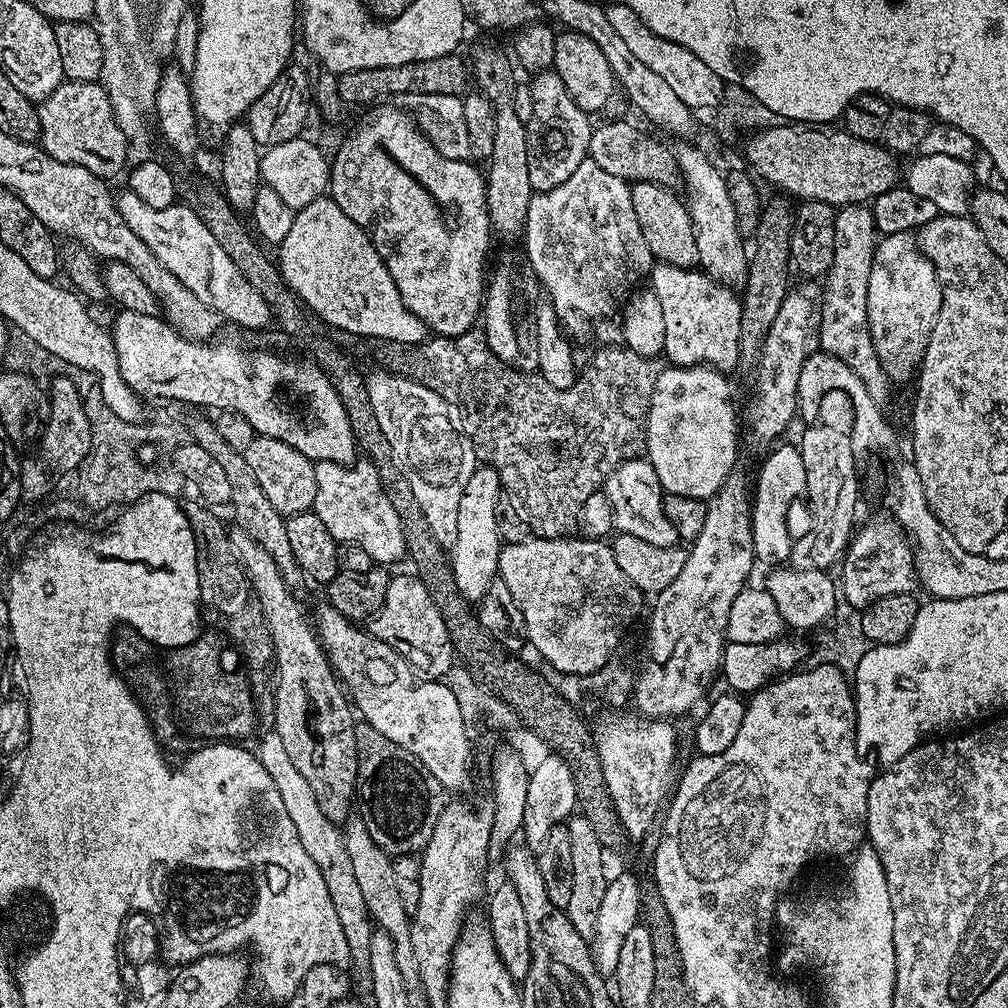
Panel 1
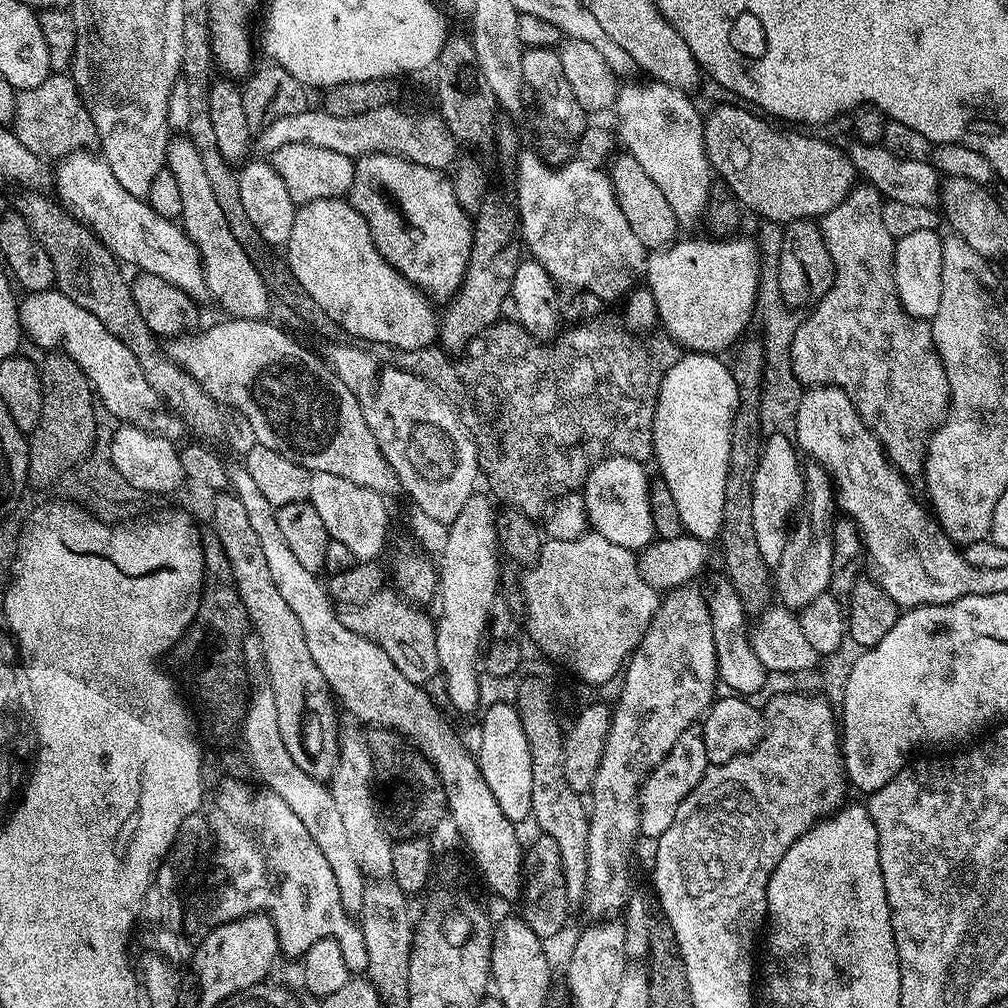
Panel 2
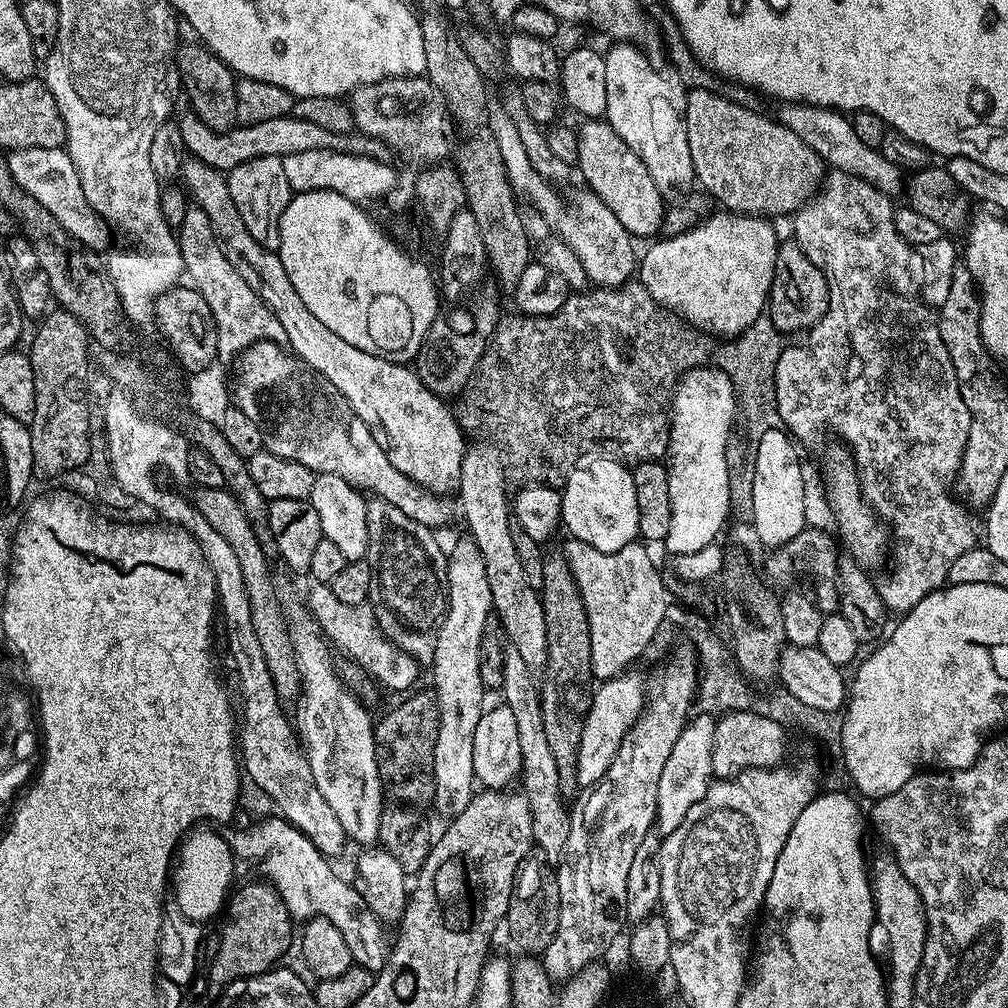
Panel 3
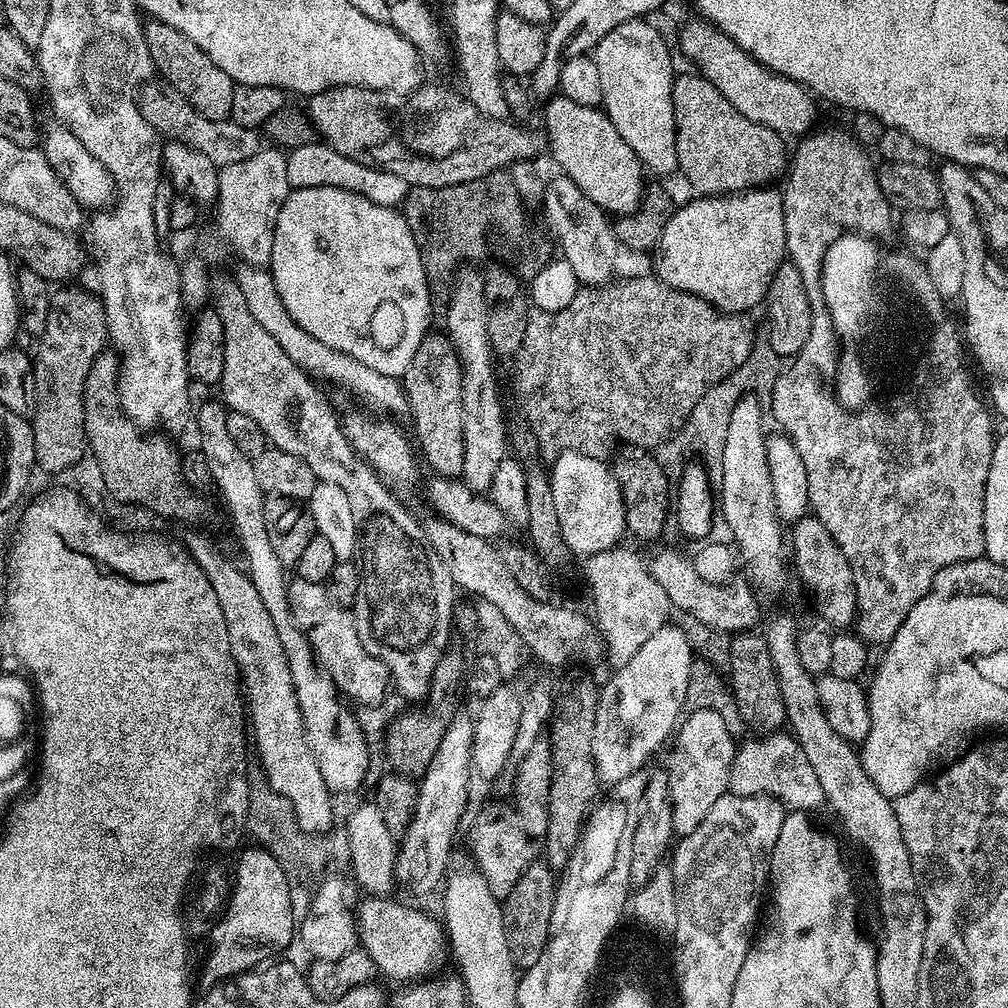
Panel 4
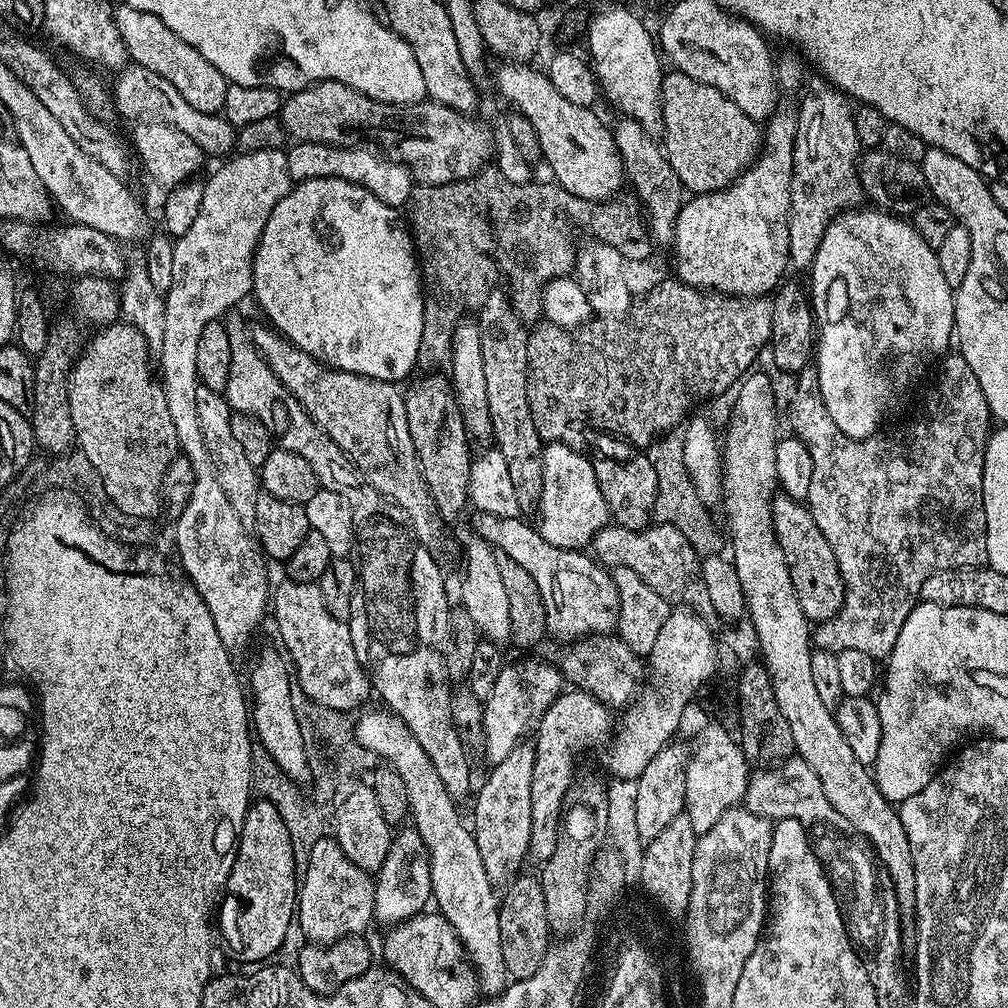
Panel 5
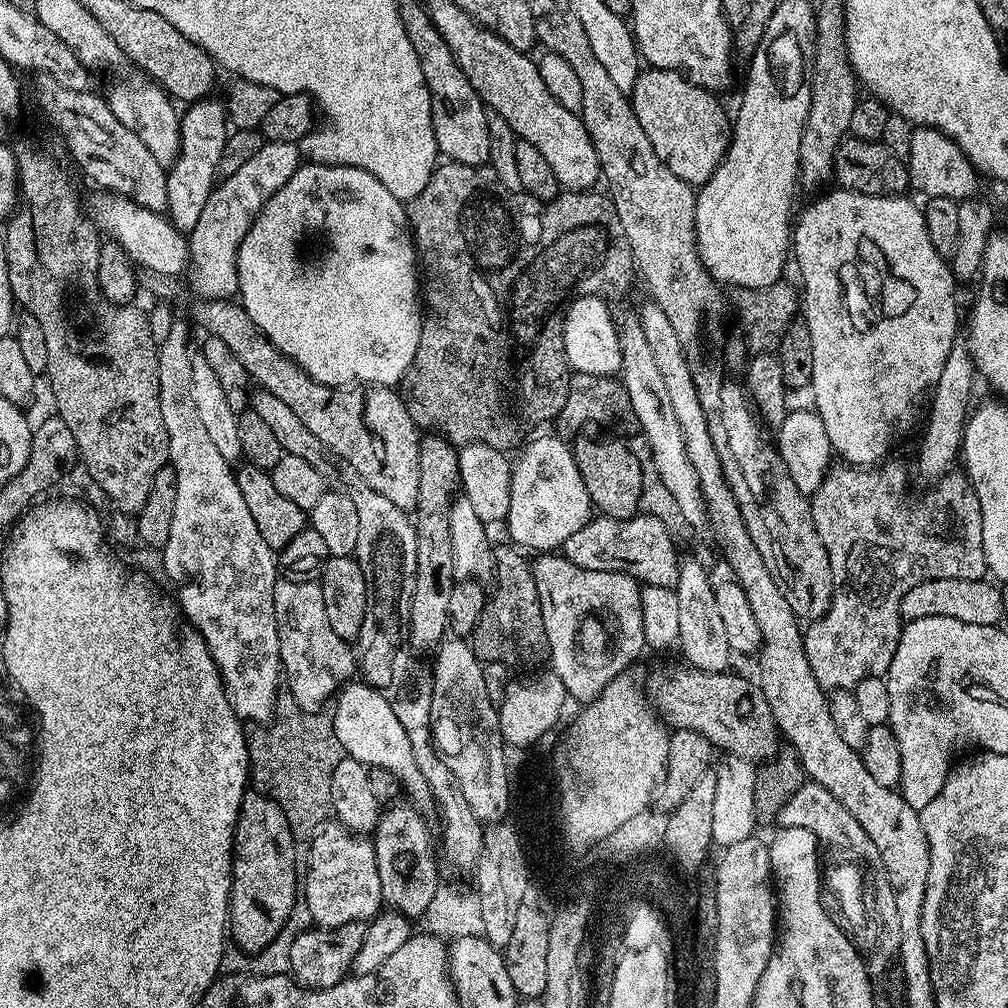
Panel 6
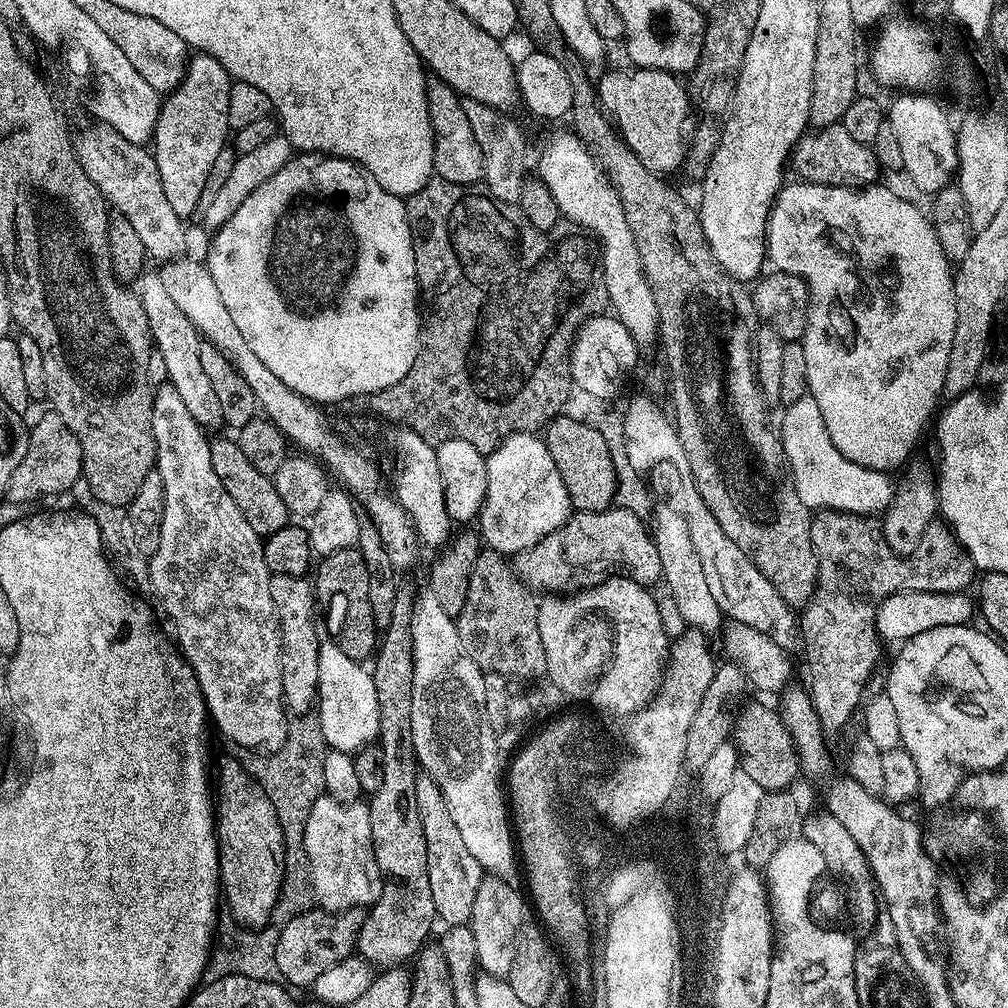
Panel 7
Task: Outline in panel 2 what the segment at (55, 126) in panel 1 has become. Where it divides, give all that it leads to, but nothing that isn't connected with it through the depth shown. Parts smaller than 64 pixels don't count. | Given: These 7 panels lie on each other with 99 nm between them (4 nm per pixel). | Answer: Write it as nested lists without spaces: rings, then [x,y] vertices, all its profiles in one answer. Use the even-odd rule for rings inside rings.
[[[49,74],[42,86],[25,88],[17,95],[14,131],[18,142],[41,158],[63,158],[71,152],[91,149],[98,140],[94,122],[80,99],[80,91],[68,74]]]

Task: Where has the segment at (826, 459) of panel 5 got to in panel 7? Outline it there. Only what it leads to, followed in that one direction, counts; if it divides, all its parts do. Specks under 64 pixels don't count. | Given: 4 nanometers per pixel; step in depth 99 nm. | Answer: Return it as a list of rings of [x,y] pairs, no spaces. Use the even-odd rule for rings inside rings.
[[[820,510],[812,518],[812,541],[816,560],[820,564],[820,578],[815,594],[803,609],[802,636],[812,647],[812,660],[816,665],[812,672],[816,681],[810,687],[810,695],[816,706],[820,725],[825,733],[832,734],[848,724],[856,712],[860,699],[866,696],[868,681],[877,671],[882,641],[876,630],[876,612],[886,598],[899,592],[922,590],[923,592],[964,592],[978,576],[976,563],[968,551],[956,540],[952,529],[943,522],[934,522],[922,536],[918,550],[912,556],[898,556],[884,537],[883,527],[875,519],[856,516],[852,512]]]

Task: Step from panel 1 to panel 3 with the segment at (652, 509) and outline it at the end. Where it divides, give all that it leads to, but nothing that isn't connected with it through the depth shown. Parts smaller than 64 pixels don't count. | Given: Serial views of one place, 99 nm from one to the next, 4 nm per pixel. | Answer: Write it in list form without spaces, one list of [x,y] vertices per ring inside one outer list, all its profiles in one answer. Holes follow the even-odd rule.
[[[600,456],[597,460],[577,463],[567,473],[560,492],[560,516],[563,527],[568,527],[567,535],[603,552],[622,550],[622,546],[633,543],[640,536],[638,493],[634,490],[632,468],[619,459],[611,459]]]

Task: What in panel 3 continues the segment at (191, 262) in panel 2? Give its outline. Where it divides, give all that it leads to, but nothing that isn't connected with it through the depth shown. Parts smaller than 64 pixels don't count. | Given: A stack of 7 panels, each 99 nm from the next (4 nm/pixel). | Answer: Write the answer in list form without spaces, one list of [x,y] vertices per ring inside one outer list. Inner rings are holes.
[[[63,147],[17,148],[9,151],[7,158],[10,174],[16,180],[16,184],[22,186],[26,194],[38,198],[38,202],[42,202],[42,206],[46,206],[46,210],[50,210],[50,214],[58,218],[62,230],[70,233],[85,248],[101,250],[100,248],[109,247],[107,246],[109,229],[100,213],[84,197],[84,187],[78,170]]]

